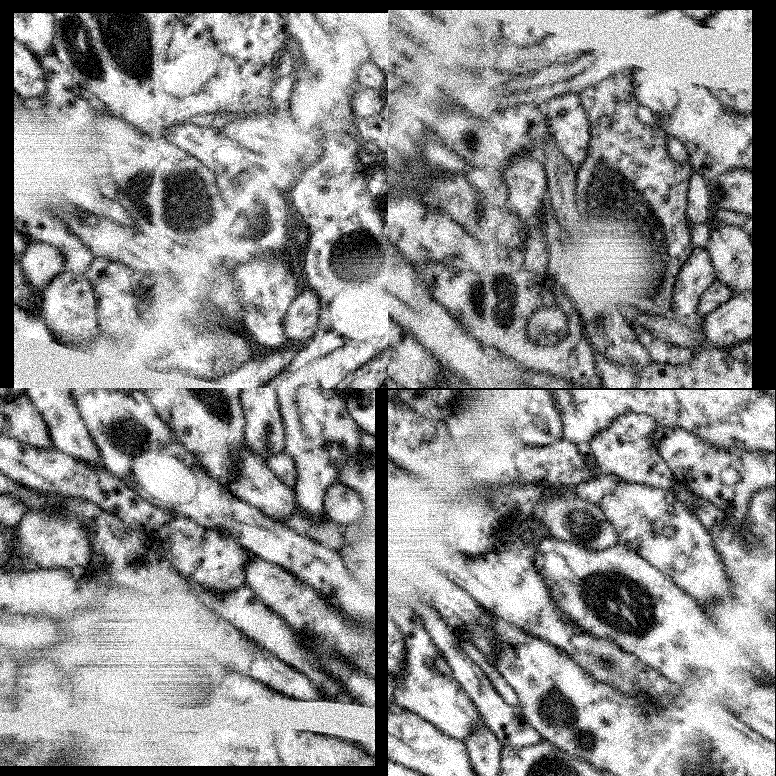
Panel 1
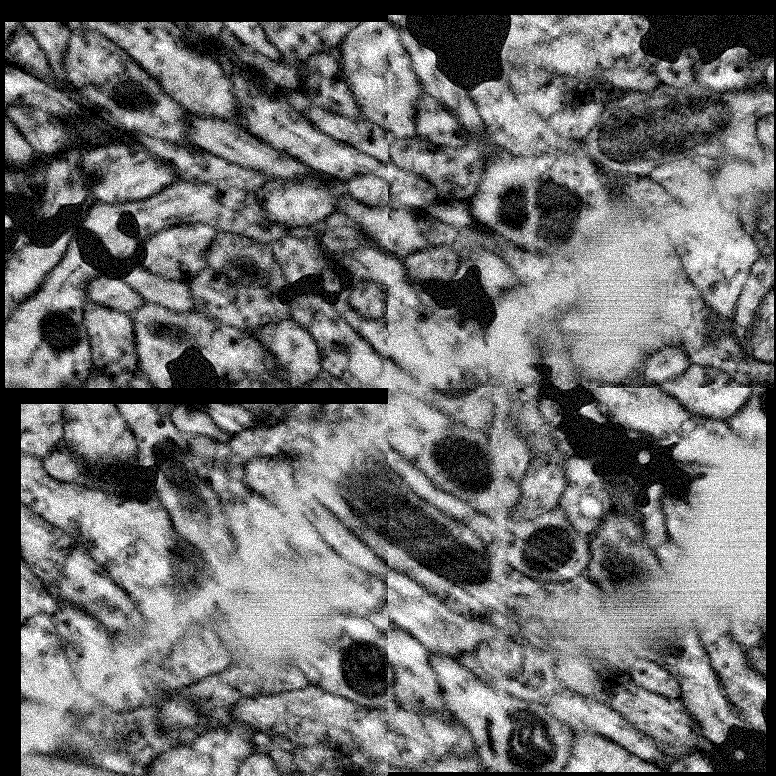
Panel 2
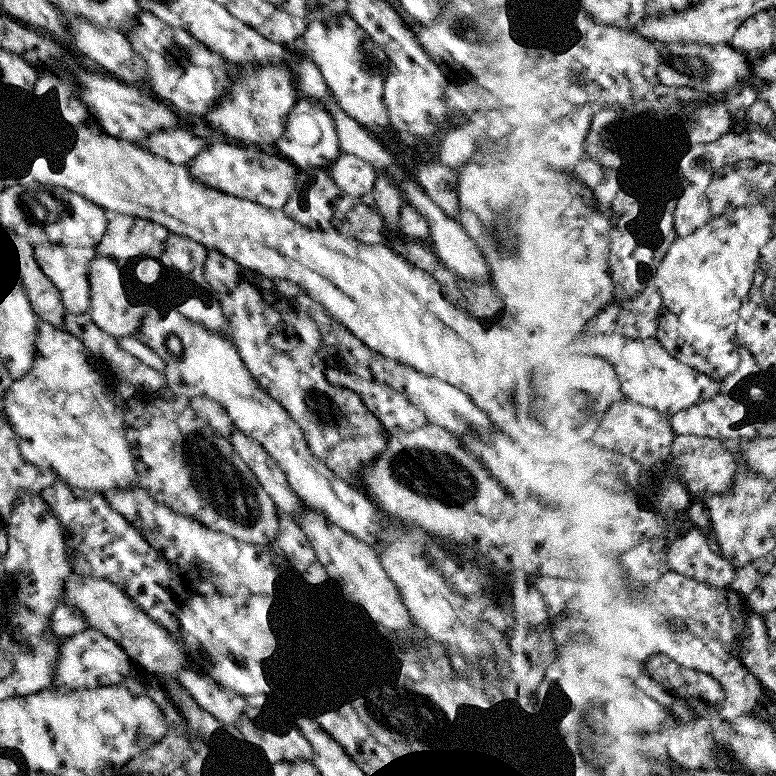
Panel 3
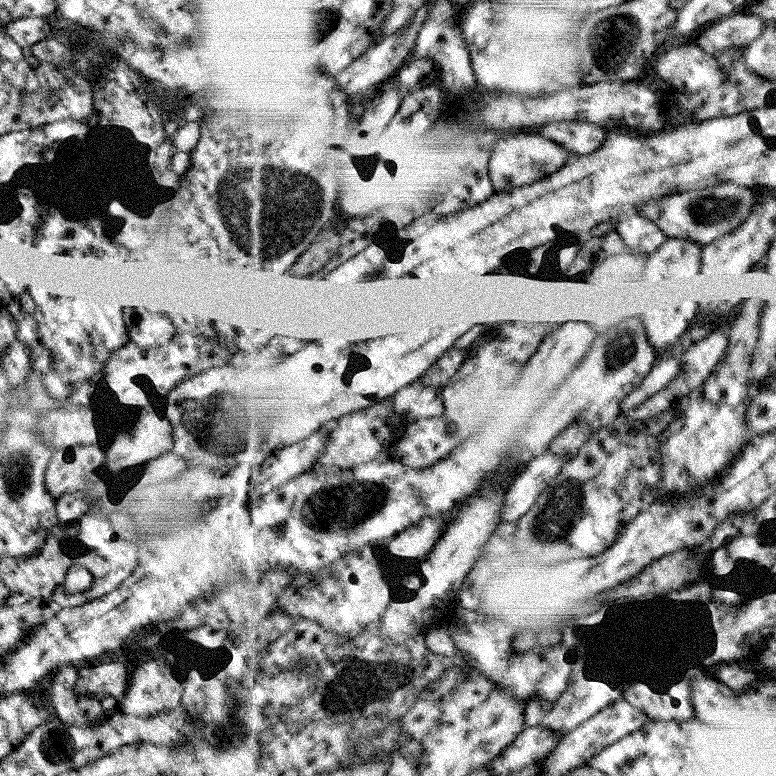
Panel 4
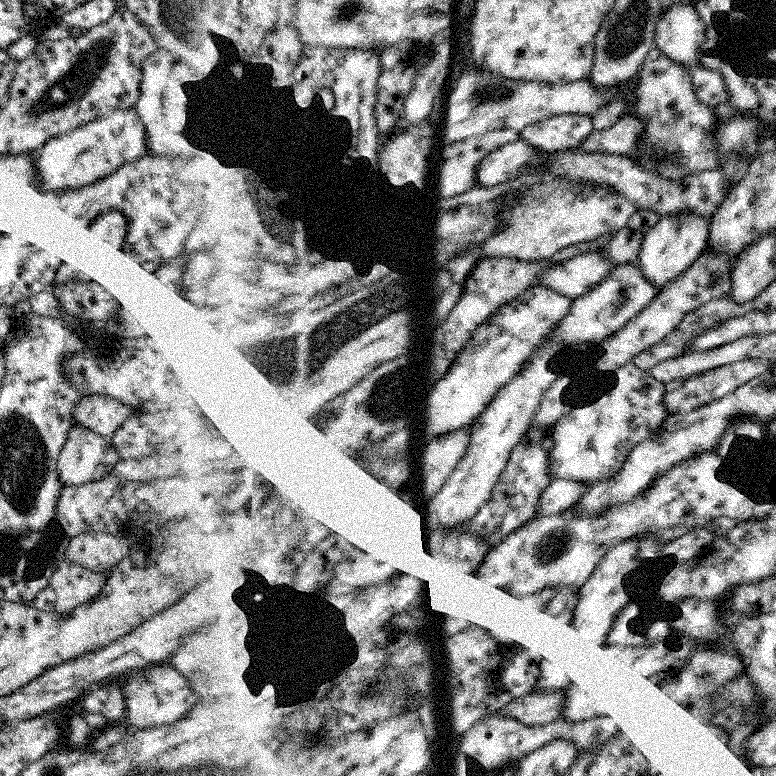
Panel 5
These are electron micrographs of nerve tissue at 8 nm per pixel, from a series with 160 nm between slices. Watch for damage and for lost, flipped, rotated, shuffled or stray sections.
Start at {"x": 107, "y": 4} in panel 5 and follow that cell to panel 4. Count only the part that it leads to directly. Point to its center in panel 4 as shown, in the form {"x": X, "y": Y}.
{"x": 25, "y": 31}

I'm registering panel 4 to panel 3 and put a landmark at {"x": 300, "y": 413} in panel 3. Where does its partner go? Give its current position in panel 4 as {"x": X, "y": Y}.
{"x": 471, "y": 452}

